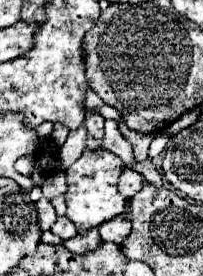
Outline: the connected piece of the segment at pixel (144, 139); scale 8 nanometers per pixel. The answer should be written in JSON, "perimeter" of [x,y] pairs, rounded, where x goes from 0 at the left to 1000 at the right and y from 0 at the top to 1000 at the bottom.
{"perimeter":[[[586,442],[586,471],[616,493],[616,507],[635,507],[635,522],[655,529],[665,580],[675,587],[714,580],[724,572],[724,543],[734,543],[734,522],[754,507],[754,486],[665,486],[665,478],[626,471],[626,457],[606,457],[606,442]]]}

